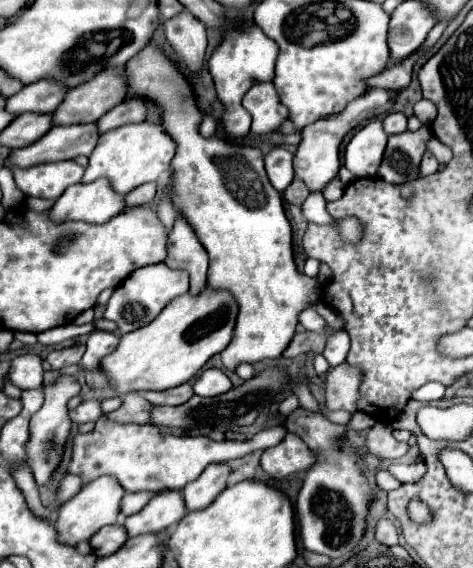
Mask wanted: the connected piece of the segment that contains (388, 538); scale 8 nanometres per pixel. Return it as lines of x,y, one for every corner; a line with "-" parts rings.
380,518
378,526
376,526
376,540
386,544
386,546
394,546
398,544
398,534
396,534
396,526
392,524
392,520
388,518

